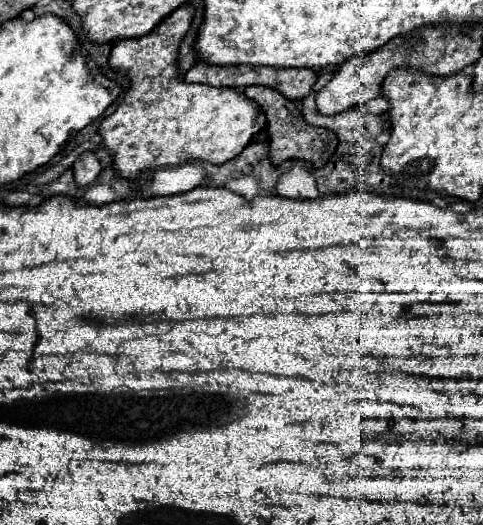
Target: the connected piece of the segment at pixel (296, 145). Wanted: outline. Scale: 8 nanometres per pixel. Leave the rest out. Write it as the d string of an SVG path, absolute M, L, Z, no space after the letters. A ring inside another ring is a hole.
M247 86L245 96L251 98L253 102L257 102L267 114L269 138L271 138L271 160L275 164L295 158L295 160L307 160L307 162L311 160L315 166L323 166L331 158L331 154L335 152L335 148L339 144L337 136L331 130L325 130L319 126L309 126L301 116L297 100L289 100L279 90L267 88L267 86Z

